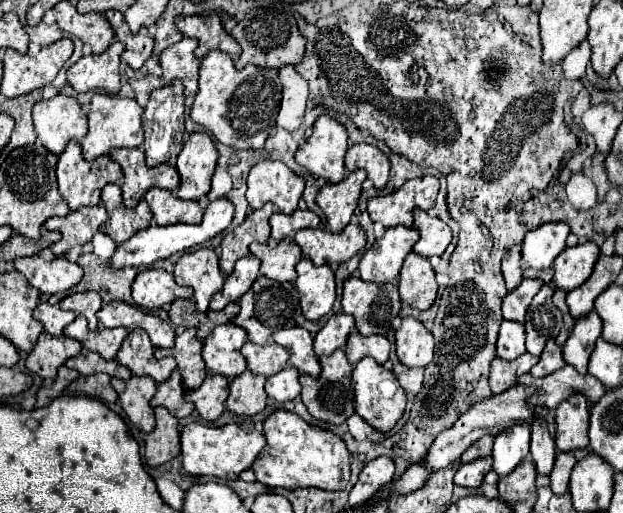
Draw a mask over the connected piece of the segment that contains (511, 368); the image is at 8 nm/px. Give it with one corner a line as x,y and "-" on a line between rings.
526,353
520,355
520,359
514,361
504,361
504,359
494,359
490,367
490,387
492,393
502,393
518,383
518,377
528,373
534,365
538,363
538,357

